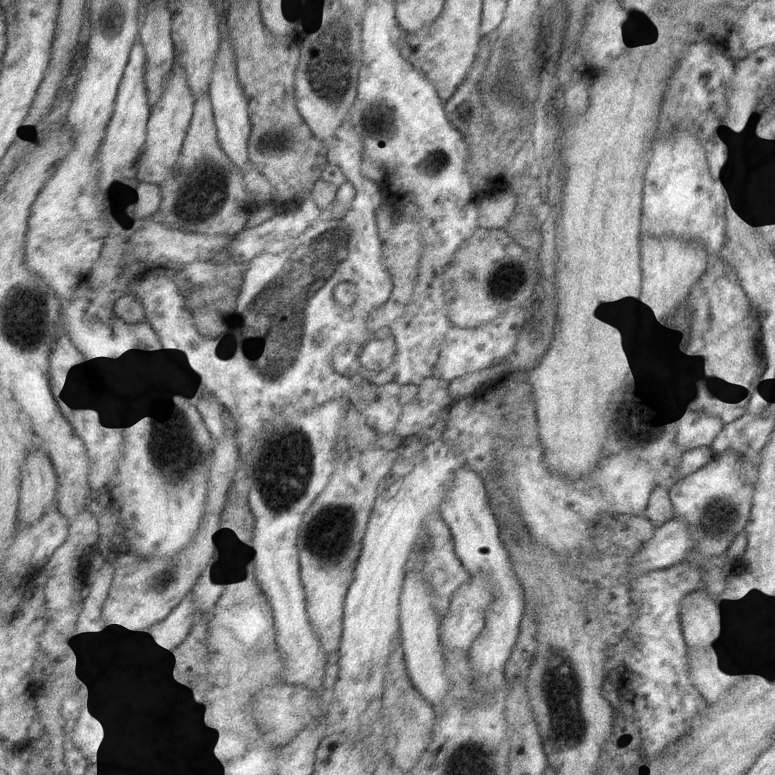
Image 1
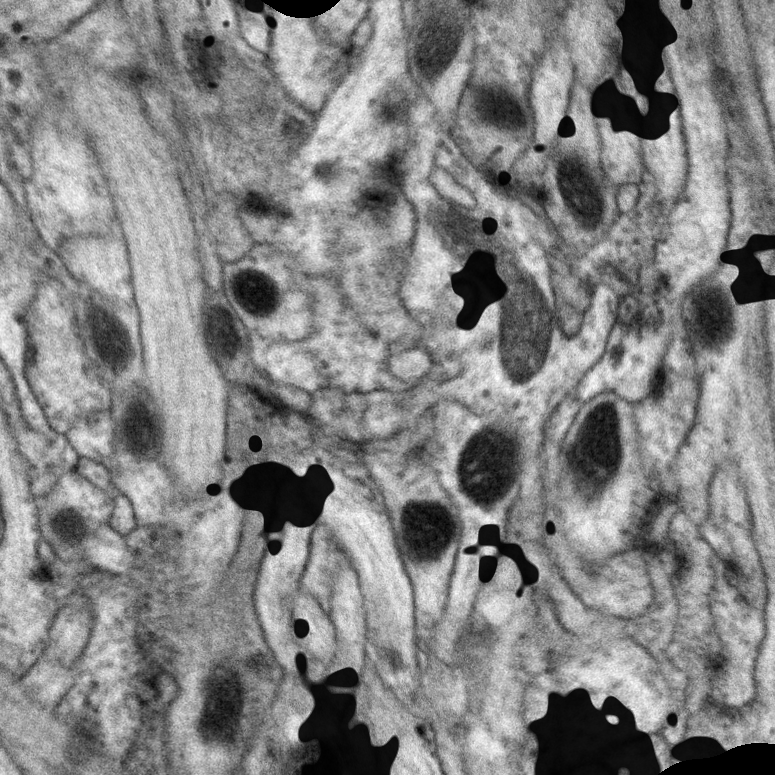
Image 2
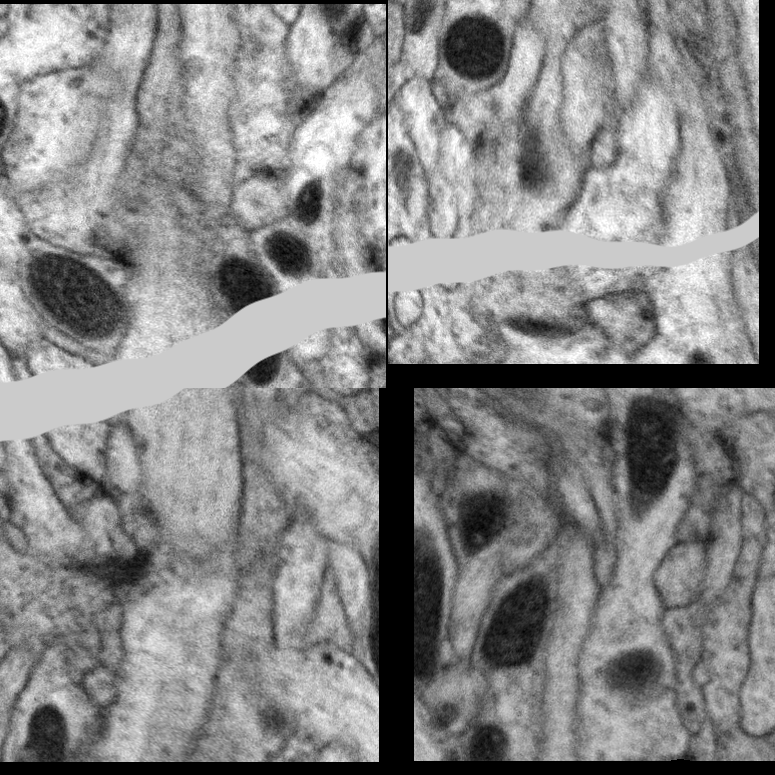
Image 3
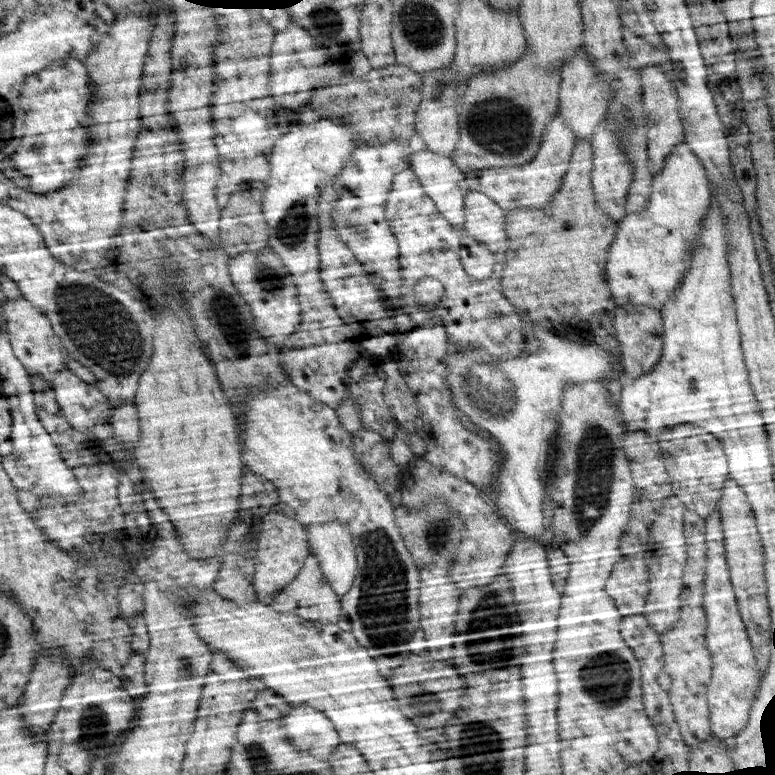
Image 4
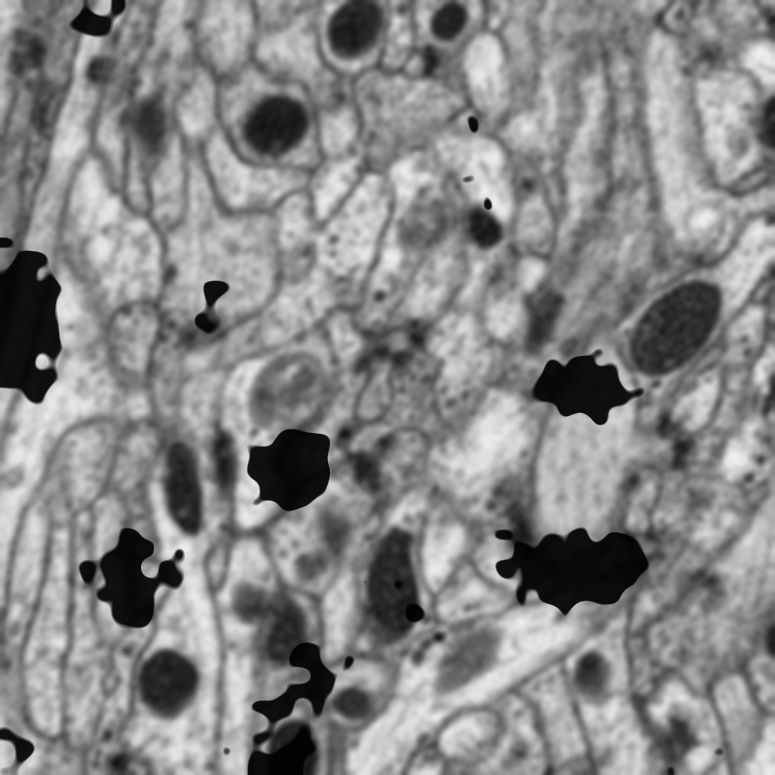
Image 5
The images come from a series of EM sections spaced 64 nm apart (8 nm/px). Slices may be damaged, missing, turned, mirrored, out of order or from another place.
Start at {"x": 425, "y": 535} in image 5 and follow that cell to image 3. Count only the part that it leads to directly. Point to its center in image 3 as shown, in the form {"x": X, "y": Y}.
{"x": 351, "y": 578}

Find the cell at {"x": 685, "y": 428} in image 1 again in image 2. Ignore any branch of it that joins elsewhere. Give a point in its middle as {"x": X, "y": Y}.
{"x": 95, "y": 437}

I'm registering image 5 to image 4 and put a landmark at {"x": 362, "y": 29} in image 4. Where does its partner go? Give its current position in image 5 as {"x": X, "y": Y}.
{"x": 412, "y": 29}

